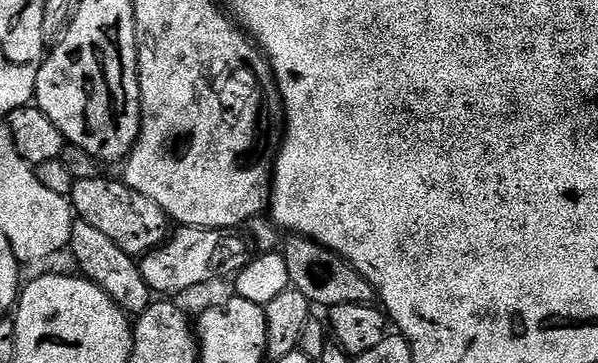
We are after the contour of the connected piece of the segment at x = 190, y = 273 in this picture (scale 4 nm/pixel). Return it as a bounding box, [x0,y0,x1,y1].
[141,226,252,296]

